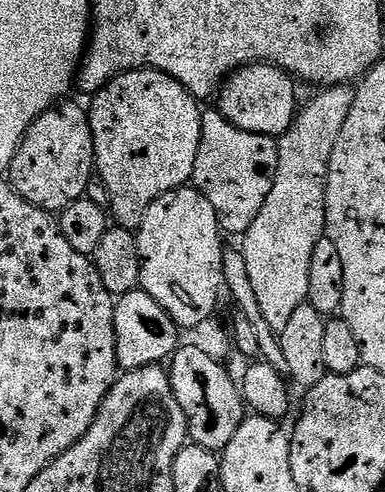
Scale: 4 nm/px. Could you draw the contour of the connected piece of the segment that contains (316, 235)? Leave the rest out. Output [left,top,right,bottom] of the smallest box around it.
[243,84,356,334]

